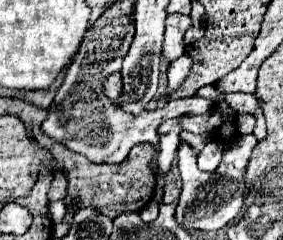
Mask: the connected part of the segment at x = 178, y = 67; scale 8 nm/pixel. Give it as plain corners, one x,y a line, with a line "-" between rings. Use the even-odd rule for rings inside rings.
182,55
182,57
178,57
178,59
168,67
168,89
170,89
170,91
176,89
176,87
184,81
184,77
188,75
190,63
192,63
190,57

